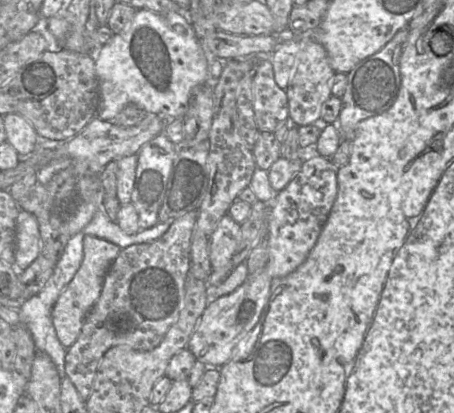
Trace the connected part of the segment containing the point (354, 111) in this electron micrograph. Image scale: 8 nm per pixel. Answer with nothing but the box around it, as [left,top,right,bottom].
[336,27,408,139]

